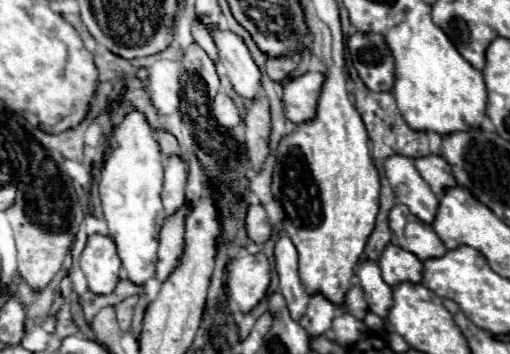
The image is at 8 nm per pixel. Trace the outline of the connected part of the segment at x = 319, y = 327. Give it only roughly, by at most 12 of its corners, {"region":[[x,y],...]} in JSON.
{"region":[[321,293],[309,297],[307,313],[299,319],[311,337],[329,331],[344,312]]}

